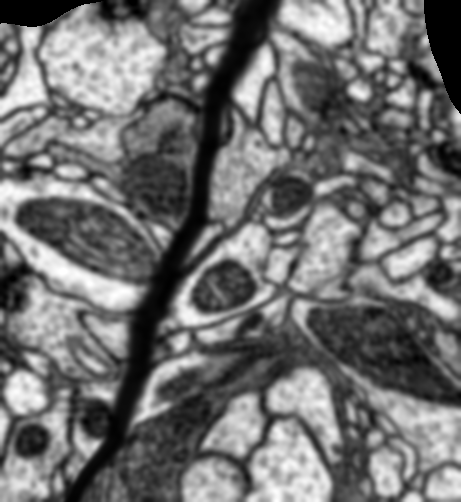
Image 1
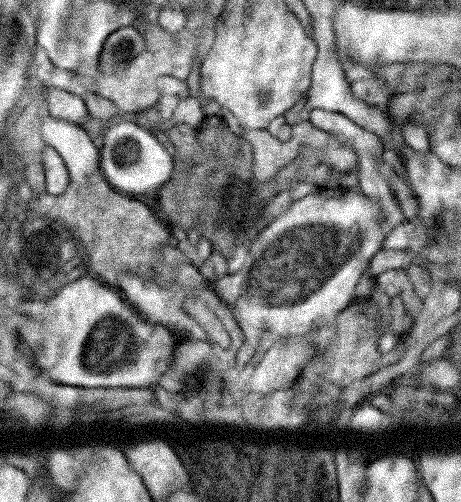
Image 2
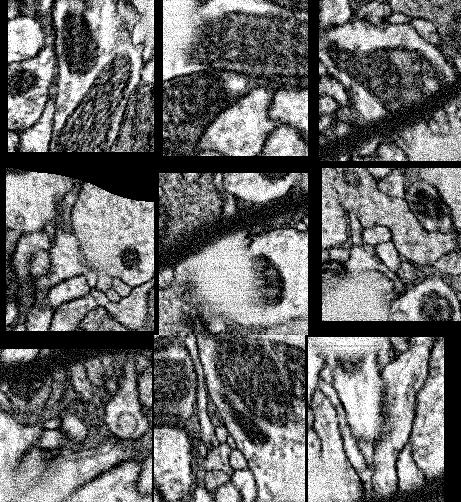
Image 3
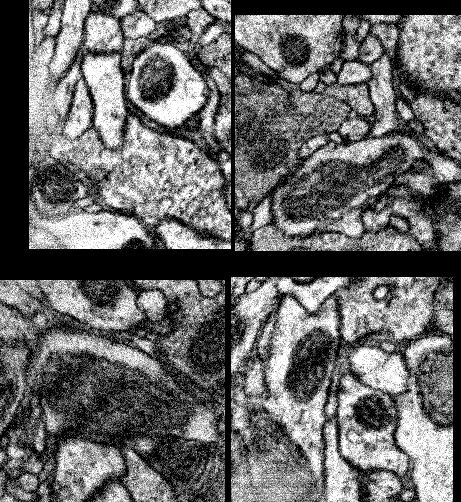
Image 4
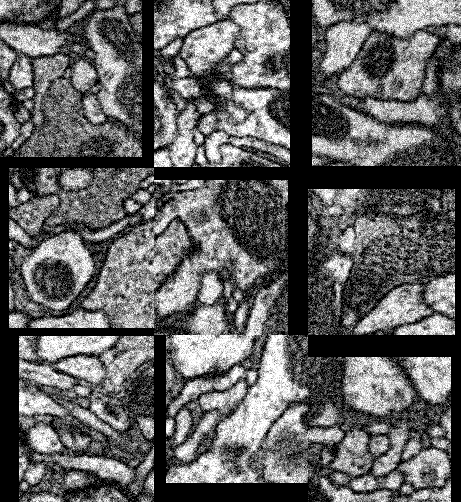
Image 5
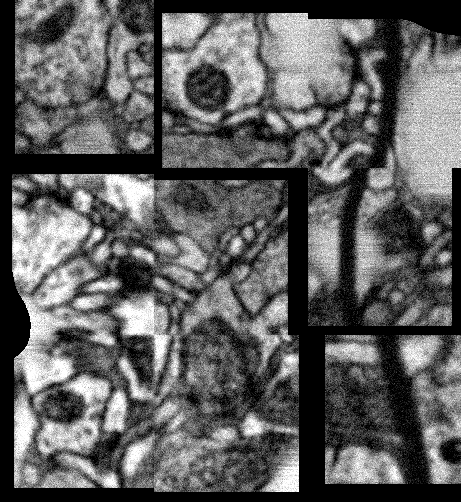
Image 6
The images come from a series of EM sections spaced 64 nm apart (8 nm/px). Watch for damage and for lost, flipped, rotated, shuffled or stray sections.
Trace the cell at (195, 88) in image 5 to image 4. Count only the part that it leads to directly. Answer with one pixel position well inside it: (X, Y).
(340, 180)

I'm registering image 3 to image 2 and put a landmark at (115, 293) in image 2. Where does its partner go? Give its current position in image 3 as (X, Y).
(252, 240)

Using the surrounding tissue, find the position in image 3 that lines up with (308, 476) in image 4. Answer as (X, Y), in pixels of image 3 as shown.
(64, 131)

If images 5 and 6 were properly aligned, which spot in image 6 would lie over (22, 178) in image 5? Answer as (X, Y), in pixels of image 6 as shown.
(269, 123)

